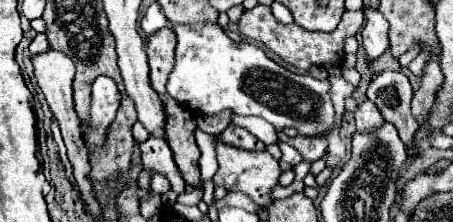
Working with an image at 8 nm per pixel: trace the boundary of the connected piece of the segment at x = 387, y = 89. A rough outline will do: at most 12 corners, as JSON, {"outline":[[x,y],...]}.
{"outline":[[377,74],[367,98],[407,146],[411,162],[419,124],[411,116],[413,90],[407,76]]}

